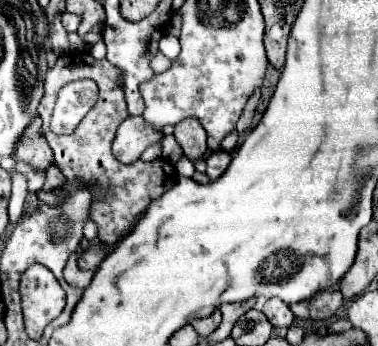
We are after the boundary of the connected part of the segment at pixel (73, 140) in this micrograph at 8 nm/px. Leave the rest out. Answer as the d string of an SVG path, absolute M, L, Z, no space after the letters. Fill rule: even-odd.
M64 53L64 55L60 55L56 65L50 67L46 73L44 97L40 101L38 113L44 121L42 133L54 151L54 163L60 167L64 177L70 181L80 179L80 177L84 181L94 179L98 183L98 187L102 191L102 199L94 201L94 205L92 205L92 221L98 225L98 239L104 245L114 247L118 241L122 241L128 235L132 225L136 225L136 221L140 221L140 215L146 213L148 205L156 197L164 195L164 191L168 189L166 181L174 179L170 173L166 173L164 159L156 159L150 163L136 161L136 163L124 165L124 163L118 163L118 159L110 151L110 145L112 145L118 125L128 117L122 81L120 81L120 69L116 69L106 59L94 59L90 53ZM62 77L69 77L69 82L73 81L75 77L92 79L98 83L98 89L100 89L98 103L94 105L94 109L90 109L90 113L82 119L82 123L70 135L56 135L48 127L48 119L52 115L52 109L54 109L56 102L56 91L62 87Z

